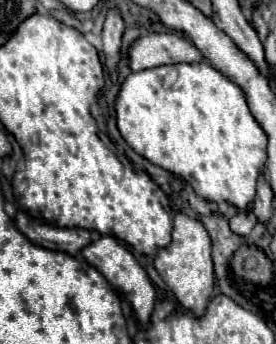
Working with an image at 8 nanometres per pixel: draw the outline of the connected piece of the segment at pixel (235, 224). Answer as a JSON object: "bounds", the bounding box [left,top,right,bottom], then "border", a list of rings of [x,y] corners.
{"bounds":[229,210,257,236],"border":[[[239,210],[231,220],[229,220],[229,226],[235,234],[241,234],[241,236],[249,236],[253,226],[257,224],[257,218],[251,210]]]}

